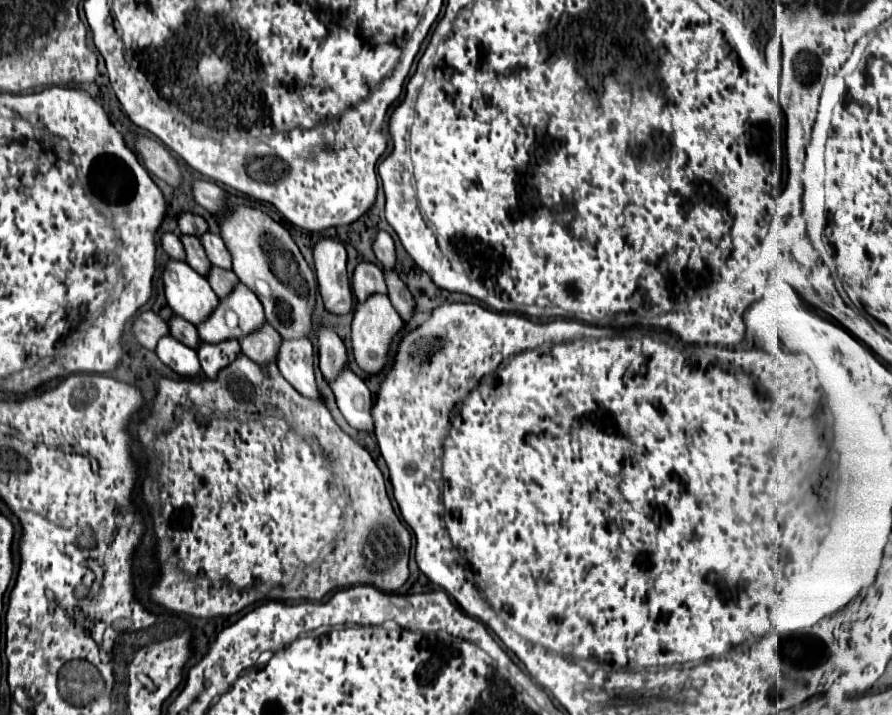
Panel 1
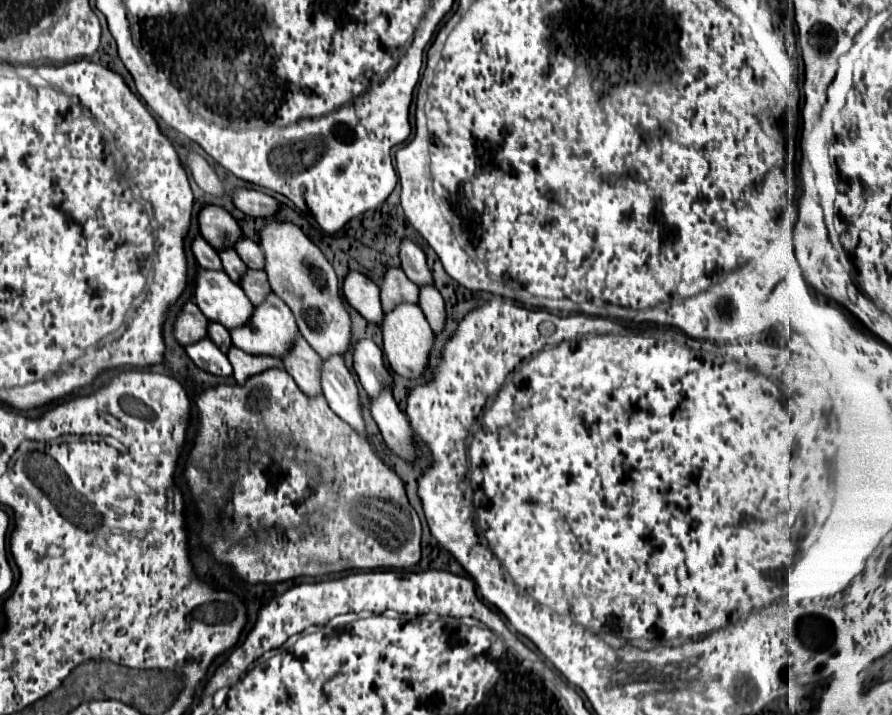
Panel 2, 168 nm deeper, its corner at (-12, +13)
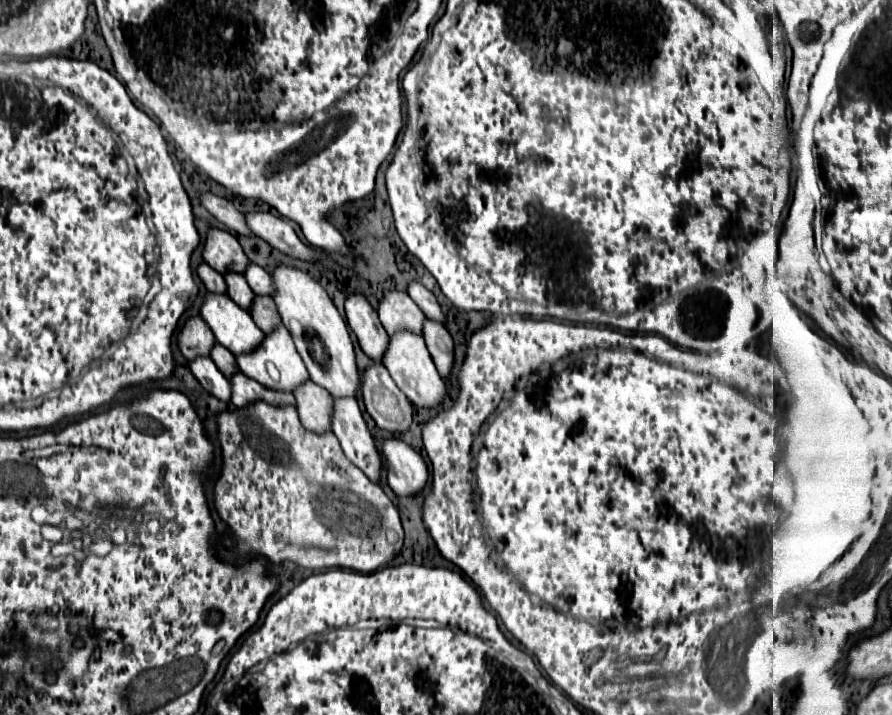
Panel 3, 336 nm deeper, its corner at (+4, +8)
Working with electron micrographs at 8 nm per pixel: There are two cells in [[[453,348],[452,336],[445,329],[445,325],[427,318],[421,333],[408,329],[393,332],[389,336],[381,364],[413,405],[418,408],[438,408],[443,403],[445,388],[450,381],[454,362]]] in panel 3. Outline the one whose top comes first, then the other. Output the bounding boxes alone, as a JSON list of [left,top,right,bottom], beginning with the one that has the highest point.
[[421,318,454,383],[381,329,448,408]]

